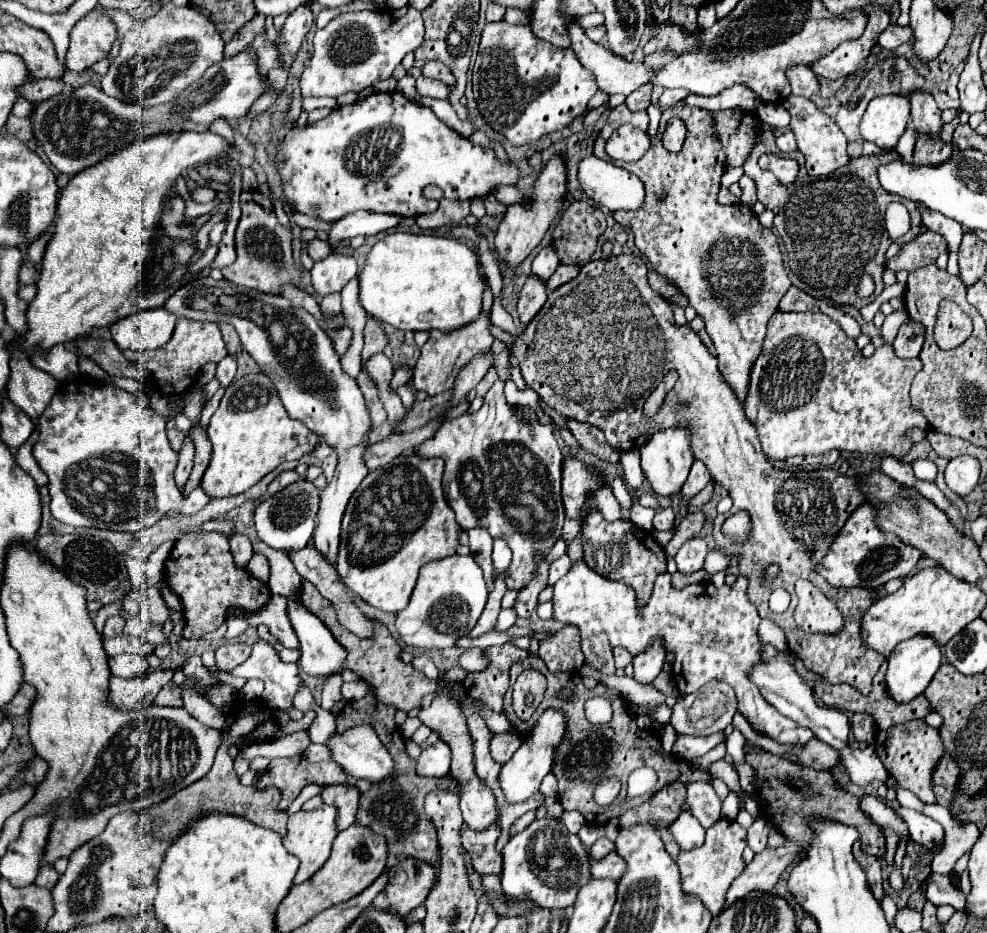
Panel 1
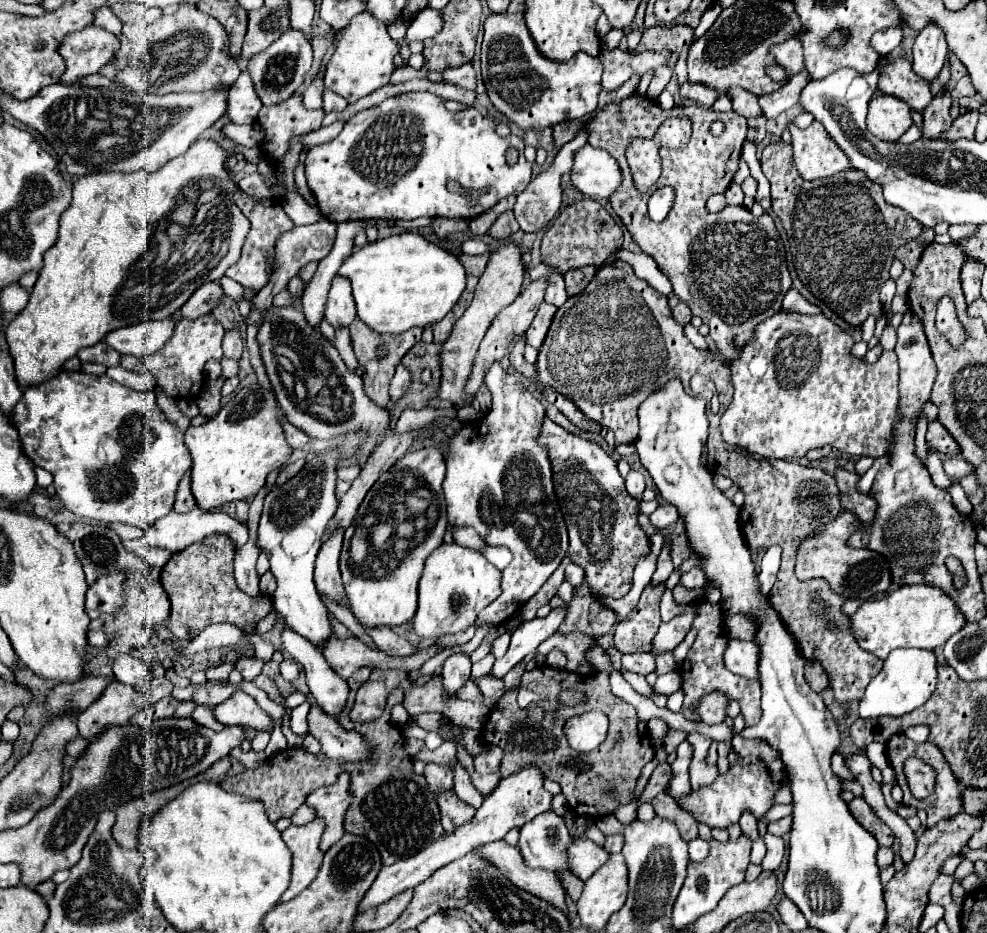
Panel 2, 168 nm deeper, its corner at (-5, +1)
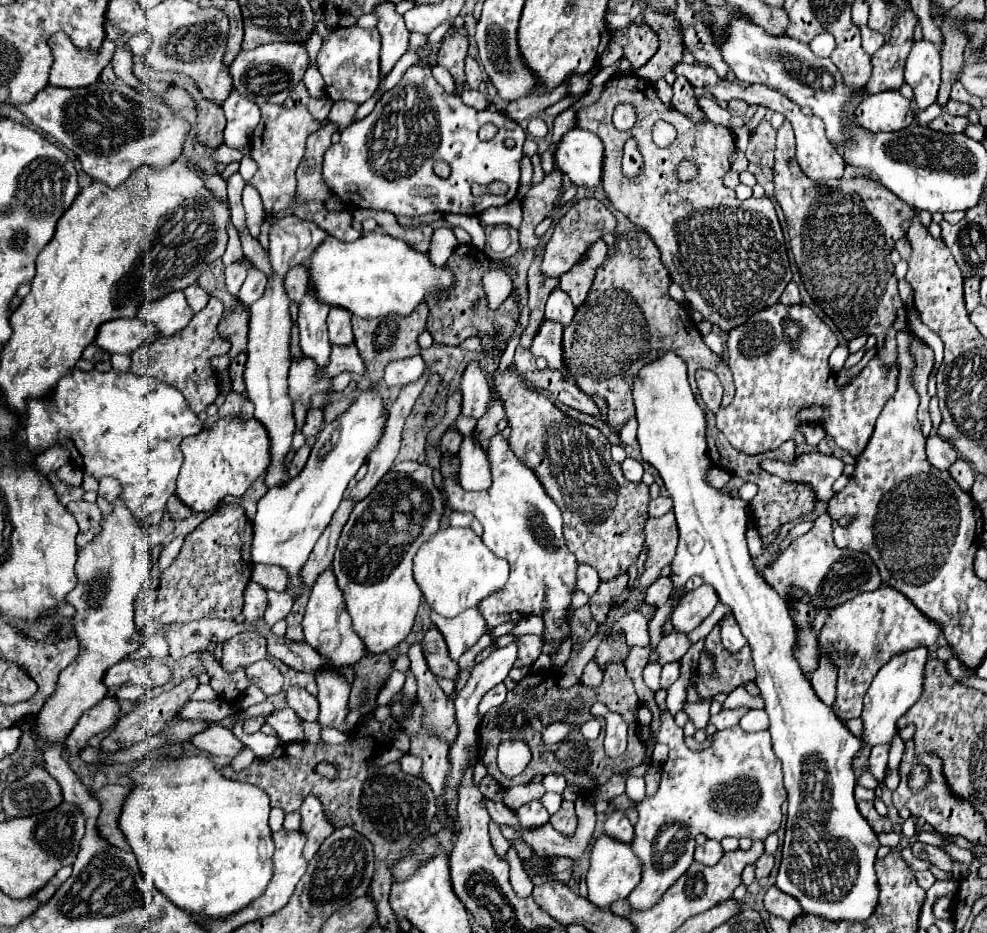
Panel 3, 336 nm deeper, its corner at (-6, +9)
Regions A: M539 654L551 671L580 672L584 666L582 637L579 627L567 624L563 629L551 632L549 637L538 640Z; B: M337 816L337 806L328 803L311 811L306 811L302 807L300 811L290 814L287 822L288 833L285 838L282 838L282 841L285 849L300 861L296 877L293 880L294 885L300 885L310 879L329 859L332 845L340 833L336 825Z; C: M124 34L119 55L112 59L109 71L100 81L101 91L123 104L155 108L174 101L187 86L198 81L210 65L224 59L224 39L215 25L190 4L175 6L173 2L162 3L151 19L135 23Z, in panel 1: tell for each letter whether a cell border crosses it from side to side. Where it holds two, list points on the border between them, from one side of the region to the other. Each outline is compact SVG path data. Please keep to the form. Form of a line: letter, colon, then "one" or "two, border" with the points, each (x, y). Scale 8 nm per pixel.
A: one
B: one
C: one

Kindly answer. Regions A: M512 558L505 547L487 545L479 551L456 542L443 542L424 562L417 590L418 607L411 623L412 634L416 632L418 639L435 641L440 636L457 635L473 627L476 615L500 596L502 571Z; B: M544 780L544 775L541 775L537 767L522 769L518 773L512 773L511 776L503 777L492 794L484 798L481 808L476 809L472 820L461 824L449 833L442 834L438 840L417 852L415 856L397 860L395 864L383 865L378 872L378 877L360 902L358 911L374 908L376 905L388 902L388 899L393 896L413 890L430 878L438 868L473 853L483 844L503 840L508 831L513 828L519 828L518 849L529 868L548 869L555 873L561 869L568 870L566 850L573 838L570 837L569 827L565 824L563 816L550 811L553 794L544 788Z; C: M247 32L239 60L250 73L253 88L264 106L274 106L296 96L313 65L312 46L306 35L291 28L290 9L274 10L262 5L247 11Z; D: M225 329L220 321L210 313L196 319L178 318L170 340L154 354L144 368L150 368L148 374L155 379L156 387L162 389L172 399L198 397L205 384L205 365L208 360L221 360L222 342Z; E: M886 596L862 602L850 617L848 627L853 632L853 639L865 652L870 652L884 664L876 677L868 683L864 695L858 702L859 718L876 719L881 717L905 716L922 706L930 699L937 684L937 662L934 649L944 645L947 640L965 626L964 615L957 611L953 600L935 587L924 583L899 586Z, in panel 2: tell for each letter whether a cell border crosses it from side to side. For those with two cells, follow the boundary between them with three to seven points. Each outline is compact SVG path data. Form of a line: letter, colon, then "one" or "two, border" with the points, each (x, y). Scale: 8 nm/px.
A: two, border (481, 551), (490, 561), (501, 571)
B: two, border (549, 811), (543, 811), (536, 815), (519, 829)
C: two, border (290, 26), (268, 47), (255, 53), (243, 62)
D: one
E: two, border (932, 651), (917, 647), (897, 647), (886, 656), (885, 661)

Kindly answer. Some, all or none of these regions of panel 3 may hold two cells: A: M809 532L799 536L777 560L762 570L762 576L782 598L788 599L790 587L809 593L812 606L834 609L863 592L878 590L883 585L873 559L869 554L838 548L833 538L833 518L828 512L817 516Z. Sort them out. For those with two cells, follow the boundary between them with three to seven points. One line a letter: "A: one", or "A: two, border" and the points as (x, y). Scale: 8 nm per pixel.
A: one

